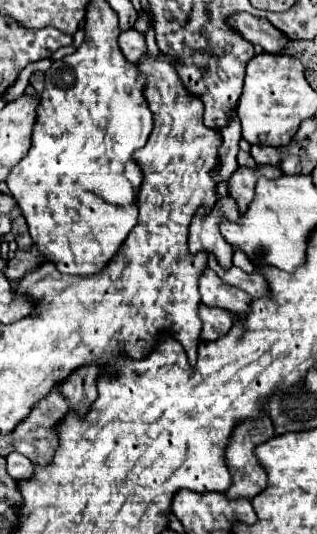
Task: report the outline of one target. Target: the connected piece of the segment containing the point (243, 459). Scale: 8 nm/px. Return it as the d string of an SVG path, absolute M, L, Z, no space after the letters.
M269 416L259 418L259 420L241 422L241 424L235 428L235 434L231 436L231 442L229 442L229 446L227 446L227 464L229 464L229 468L233 470L233 484L231 484L231 488L225 492L227 498L231 498L231 500L237 500L237 498L253 500L259 492L265 490L265 486L267 486L267 470L261 466L261 462L257 462L257 458L255 458L255 448L257 448L259 444L267 442L271 436L275 436L275 430L273 430L273 424L271 424Z

